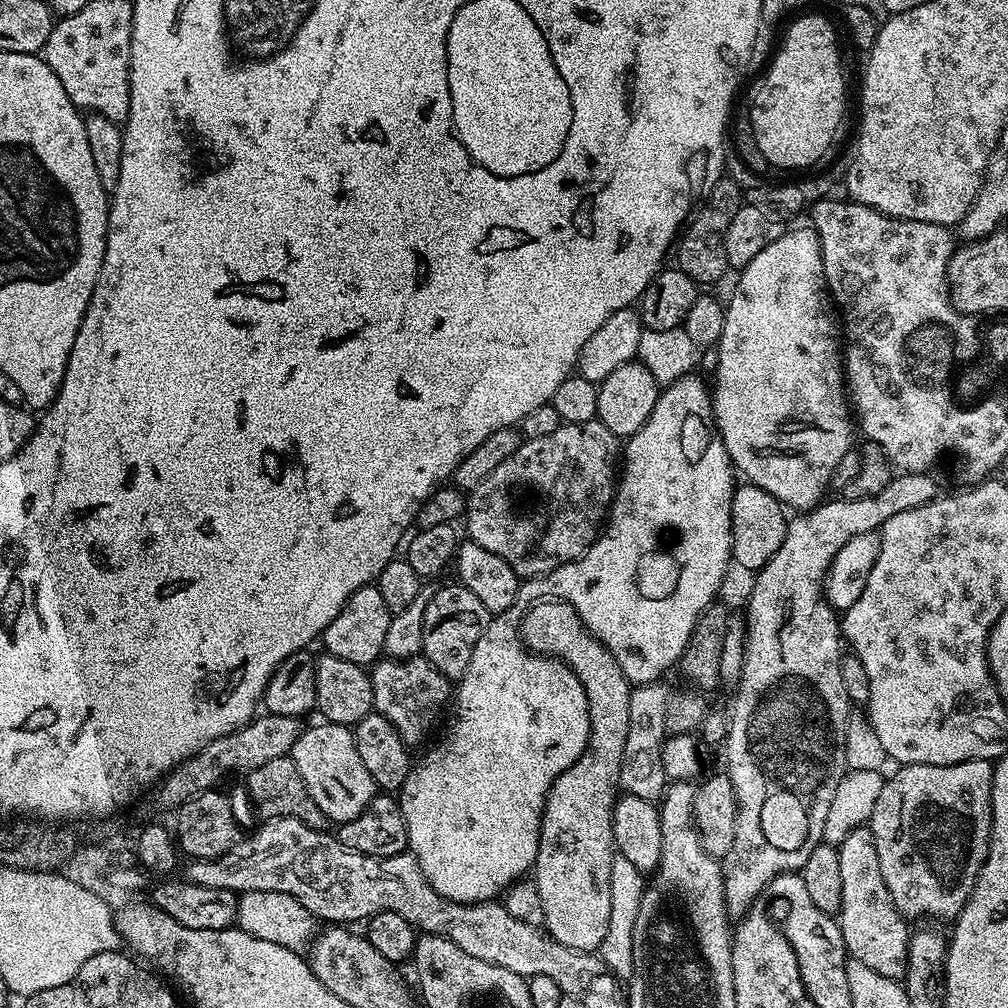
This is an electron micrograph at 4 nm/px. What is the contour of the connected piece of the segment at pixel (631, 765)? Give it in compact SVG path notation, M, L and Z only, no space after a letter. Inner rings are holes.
M653 682L632 688L630 694L630 734L626 734L626 750L622 750L622 766L620 767L619 787L629 796L641 796L653 802L665 795L669 778L663 772L660 750L666 739L666 706L670 695L663 683Z

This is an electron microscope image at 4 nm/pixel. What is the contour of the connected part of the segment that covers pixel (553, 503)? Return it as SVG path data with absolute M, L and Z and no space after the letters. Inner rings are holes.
M598 418L581 424L561 423L560 428L554 430L554 434L546 434L546 438L525 439L520 448L502 462L502 466L494 469L494 474L471 489L466 500L471 543L482 546L482 550L490 550L490 554L498 554L498 558L507 562L521 578L543 577L558 566L577 560L601 535L602 521L612 507L621 460L621 441ZM555 524L564 536L532 536Z

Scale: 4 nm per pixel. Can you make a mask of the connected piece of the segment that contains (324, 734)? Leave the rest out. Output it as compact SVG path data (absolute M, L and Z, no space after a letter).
M320 722L317 728L305 727L298 742L294 742L290 755L306 782L306 790L310 790L310 798L318 802L329 821L353 820L377 795L378 789L370 778L370 770L366 770L362 758L358 758L355 735L343 724Z

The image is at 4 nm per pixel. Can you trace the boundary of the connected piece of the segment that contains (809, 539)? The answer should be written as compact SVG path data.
M873 496L839 499L825 499L816 507L793 515L782 546L755 573L756 581L748 596L744 661L738 681L738 687L744 692L748 688L752 692L768 692L781 673L804 672L804 676L812 676L816 692L824 696L824 708L820 712L828 712L828 716L816 720L816 728L824 728L824 732L816 732L816 740L820 740L820 752L828 748L828 760L836 760L836 736L840 736L836 728L850 728L850 701L846 686L842 686L840 669L842 624L837 609L826 599L826 577L838 550L850 538L883 528L890 514L890 502L875 500Z

